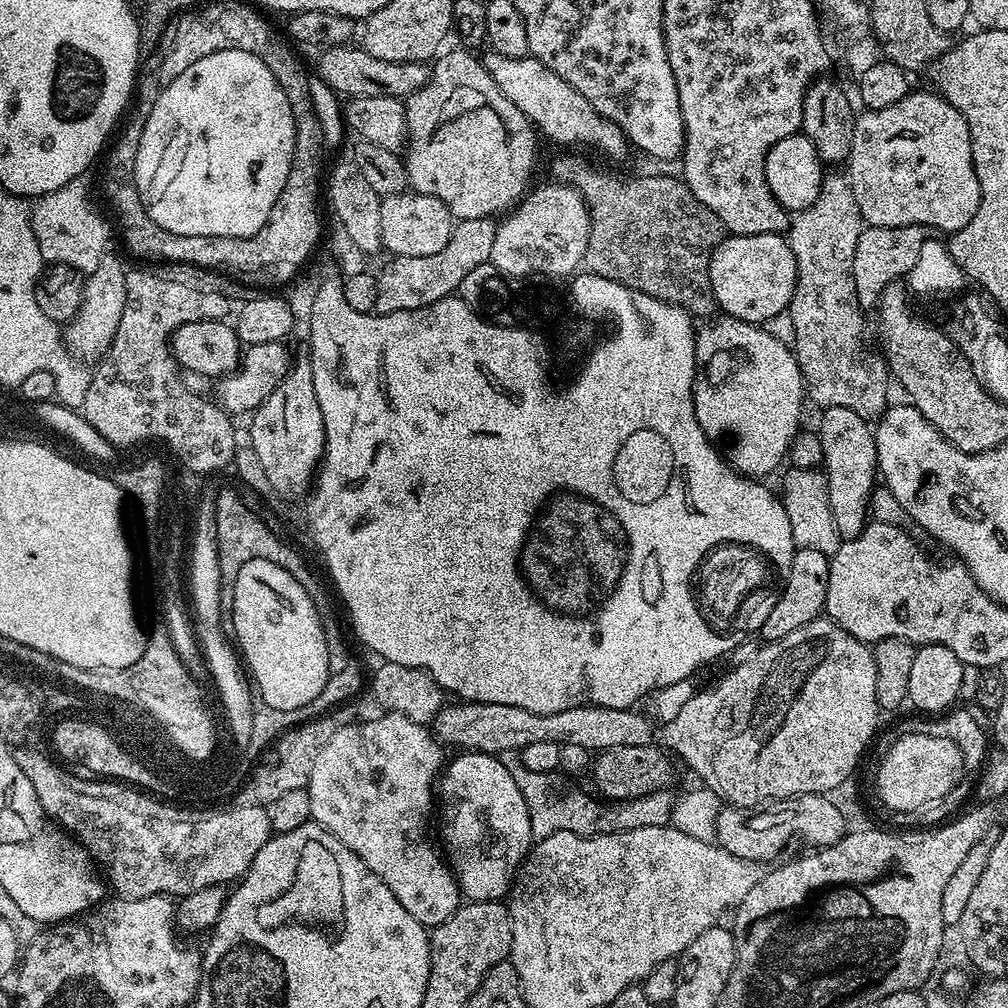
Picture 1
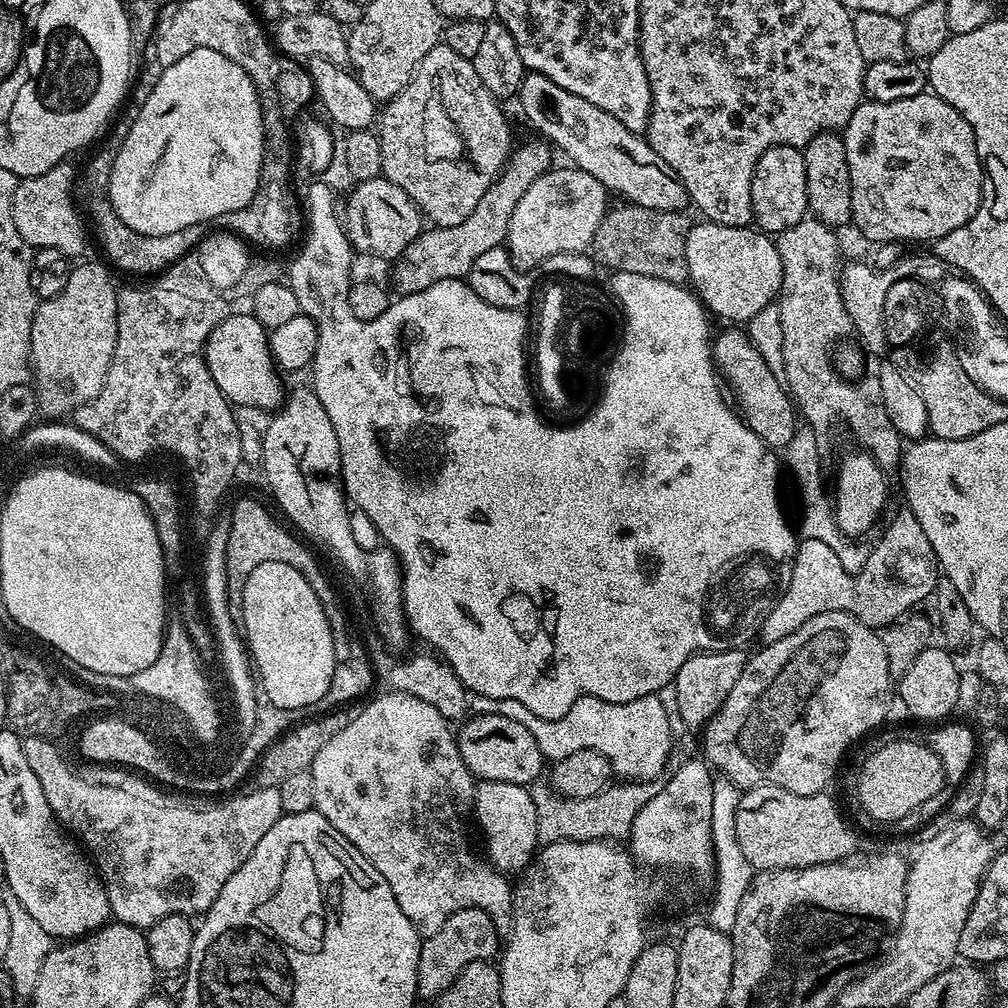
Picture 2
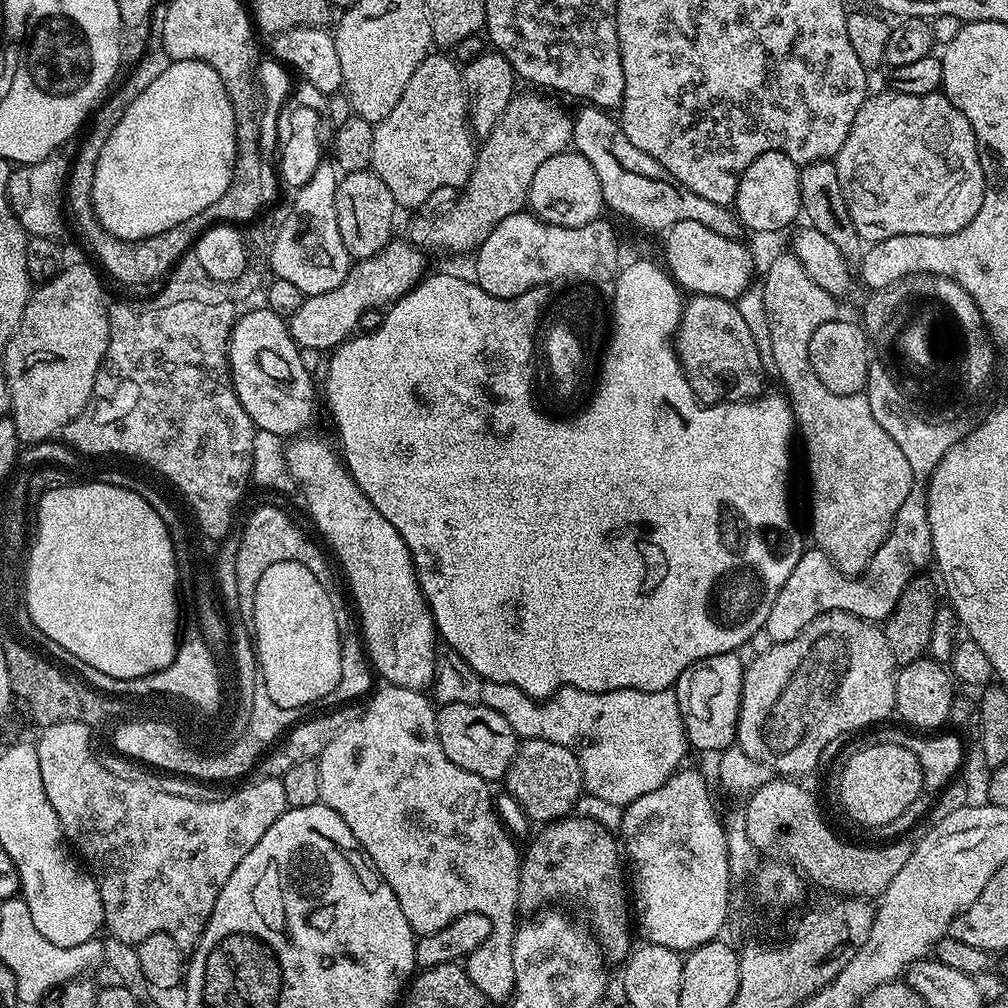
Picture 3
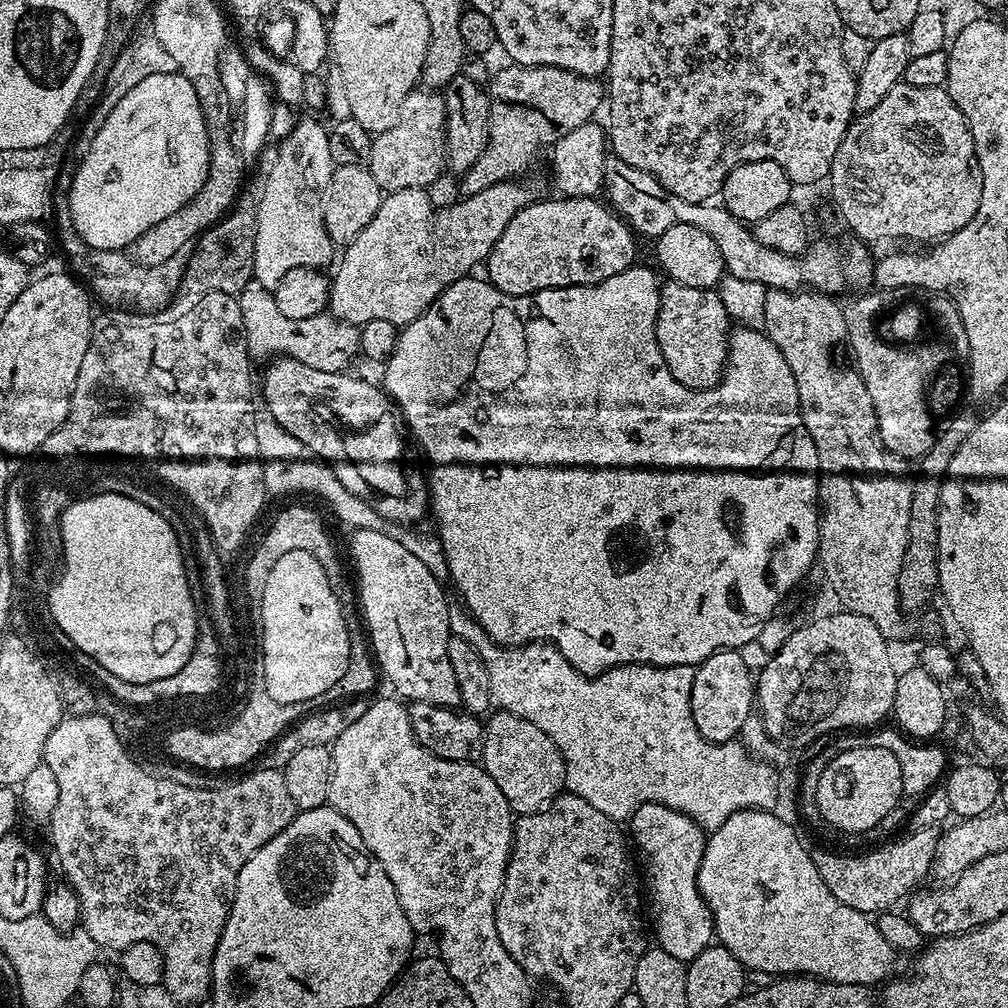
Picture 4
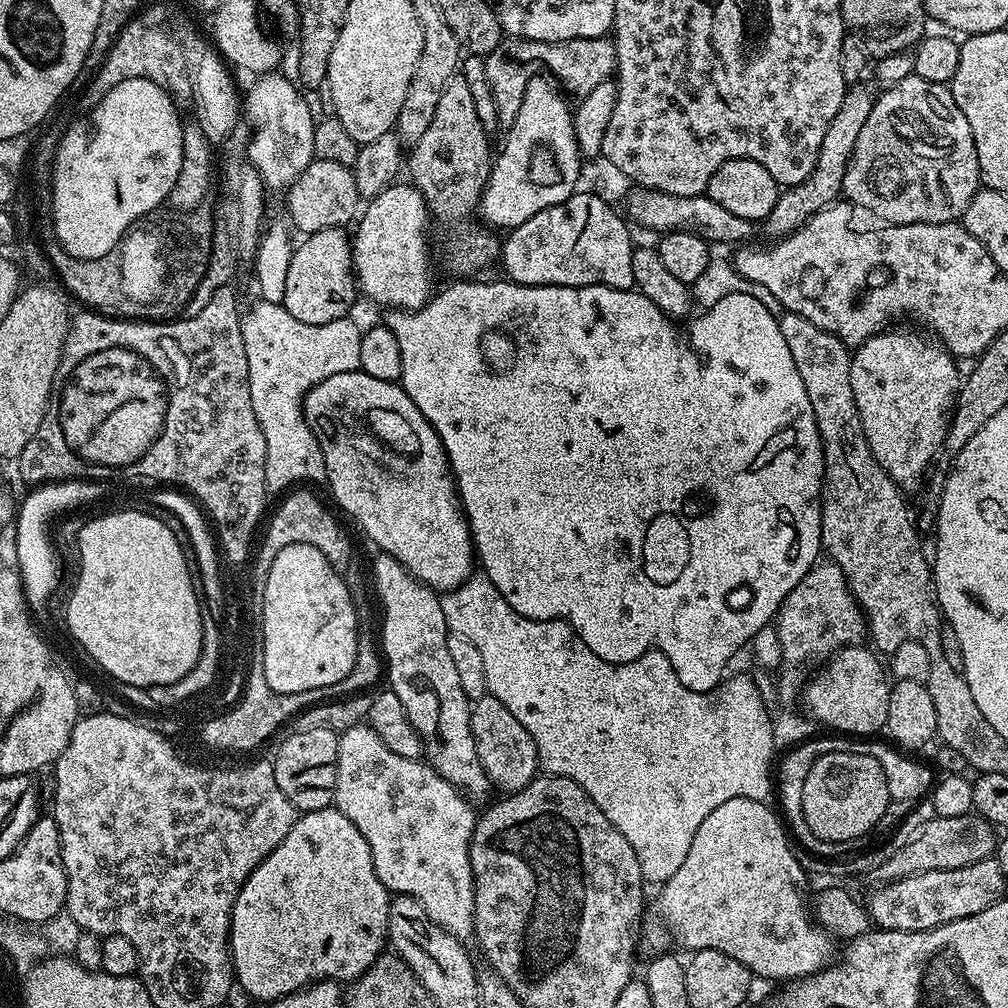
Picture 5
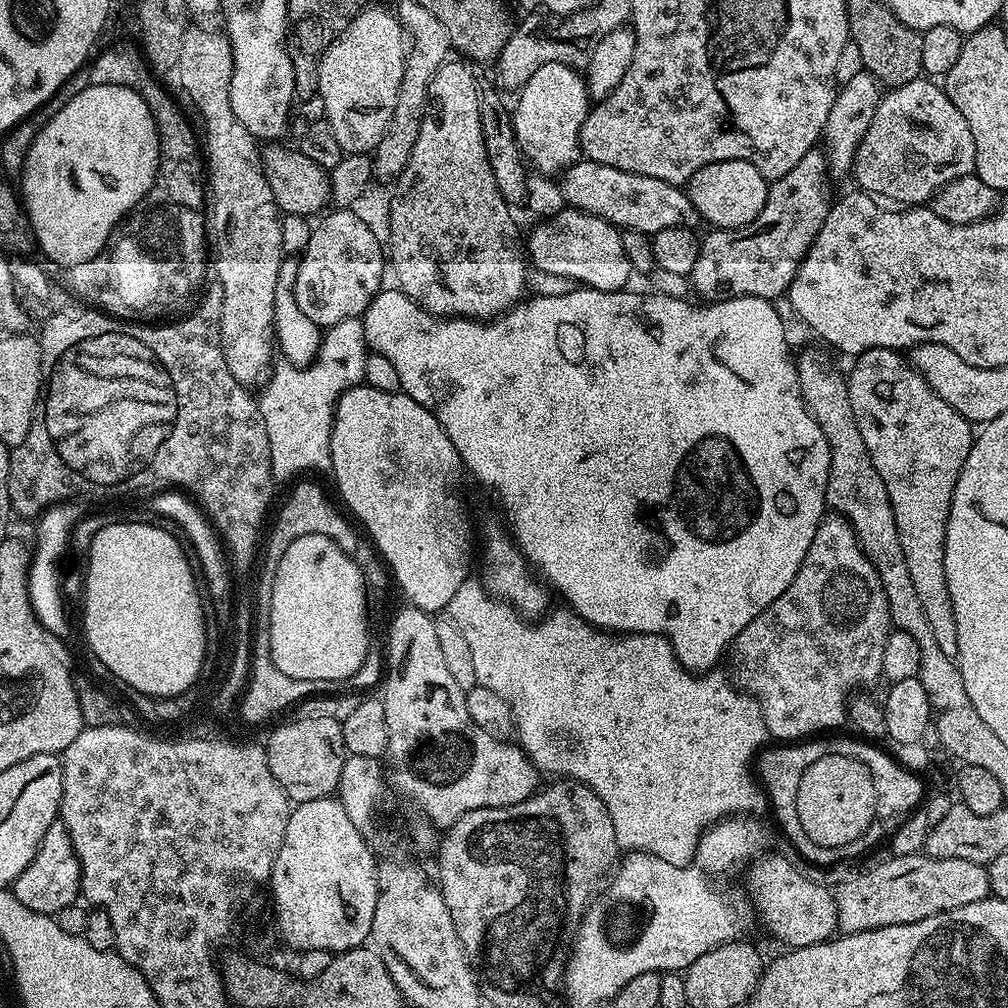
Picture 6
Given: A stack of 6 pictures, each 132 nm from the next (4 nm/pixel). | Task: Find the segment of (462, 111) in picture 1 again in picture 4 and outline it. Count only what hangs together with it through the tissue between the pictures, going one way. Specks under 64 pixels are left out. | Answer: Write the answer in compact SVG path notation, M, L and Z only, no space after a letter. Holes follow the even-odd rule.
M413 90L402 102L402 114L390 130L373 139L368 173L385 193L407 188L427 189L446 168L446 106L443 95L436 90Z

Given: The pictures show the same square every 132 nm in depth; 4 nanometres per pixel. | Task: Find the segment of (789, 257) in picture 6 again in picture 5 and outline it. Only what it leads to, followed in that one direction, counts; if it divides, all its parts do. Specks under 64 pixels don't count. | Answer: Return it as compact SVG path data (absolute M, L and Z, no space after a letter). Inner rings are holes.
M861 82L845 87L842 106L838 106L838 114L834 114L834 122L830 122L826 138L822 138L822 146L818 150L818 162L810 178L781 191L774 210L770 210L768 219L763 221L762 228L765 228L772 238L783 238L792 232L797 232L815 212L821 212L828 205L837 203L838 197L844 191L844 175L846 166L854 154L854 142L858 142L858 134L862 134L862 126L866 126L866 118L870 118L870 110L874 110L876 105L878 92L871 83L869 84Z

